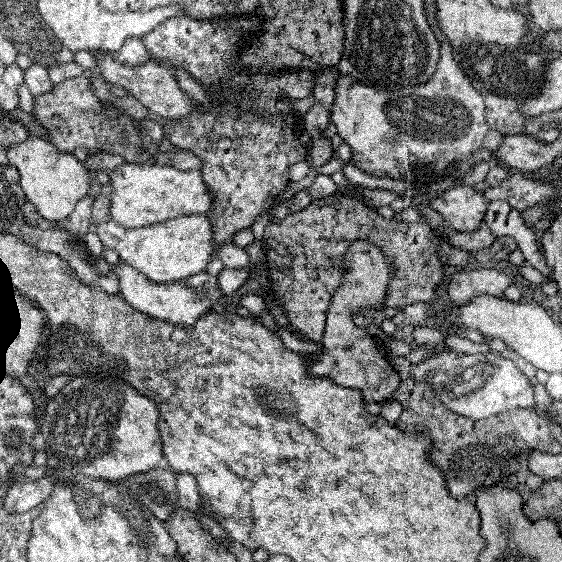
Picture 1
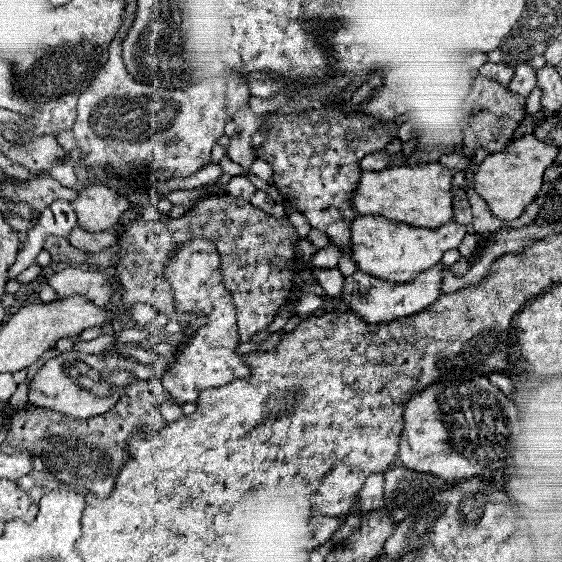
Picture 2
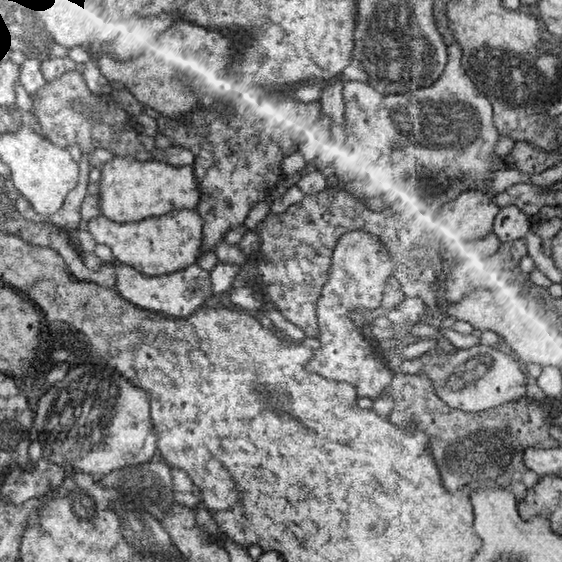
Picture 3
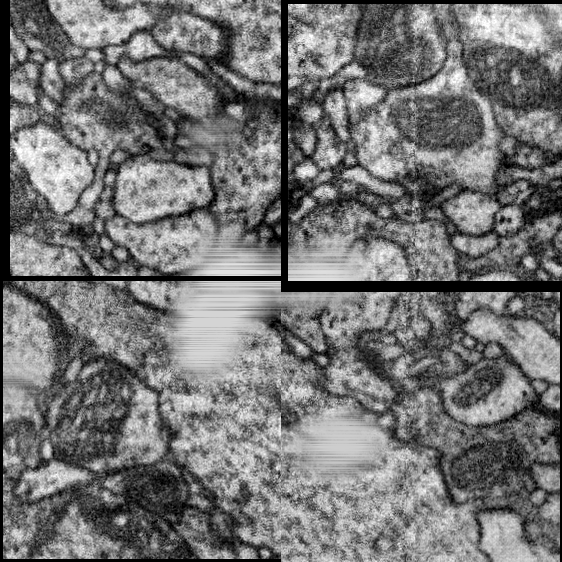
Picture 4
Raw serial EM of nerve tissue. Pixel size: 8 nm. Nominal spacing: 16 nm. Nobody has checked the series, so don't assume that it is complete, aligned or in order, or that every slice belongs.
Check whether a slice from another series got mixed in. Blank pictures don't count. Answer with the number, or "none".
none

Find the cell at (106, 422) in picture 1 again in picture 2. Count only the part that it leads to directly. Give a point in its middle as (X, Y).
(463, 428)

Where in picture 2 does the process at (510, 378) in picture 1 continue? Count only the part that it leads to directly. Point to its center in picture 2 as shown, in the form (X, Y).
(84, 386)

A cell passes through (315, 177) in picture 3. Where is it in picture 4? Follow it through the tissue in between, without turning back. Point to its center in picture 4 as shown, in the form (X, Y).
(326, 193)

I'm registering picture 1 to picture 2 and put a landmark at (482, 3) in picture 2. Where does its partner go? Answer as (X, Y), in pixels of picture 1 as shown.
(79, 3)

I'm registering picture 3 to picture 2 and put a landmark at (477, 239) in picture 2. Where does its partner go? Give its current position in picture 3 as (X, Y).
(76, 234)

